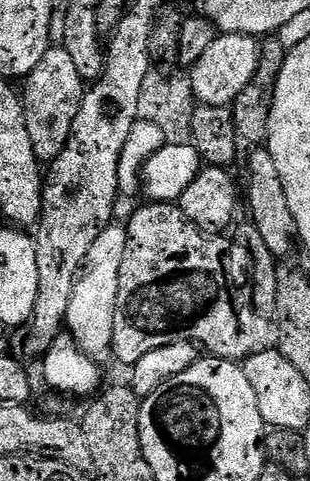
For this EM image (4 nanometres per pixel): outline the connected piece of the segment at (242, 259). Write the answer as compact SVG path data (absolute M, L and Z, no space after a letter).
M146 202L143 208L138 208L130 216L130 224L125 225L126 249L124 258L120 262L120 282L118 283L118 297L116 298L116 310L114 311L114 333L112 334L112 356L120 363L132 366L148 354L148 350L160 350L160 346L172 346L172 342L188 342L205 350L209 355L218 357L219 360L245 361L252 348L248 337L242 333L242 304L240 298L245 297L251 273L250 253L245 245L234 244L224 236L205 236L194 225L190 224L182 216L181 210L173 203Z

